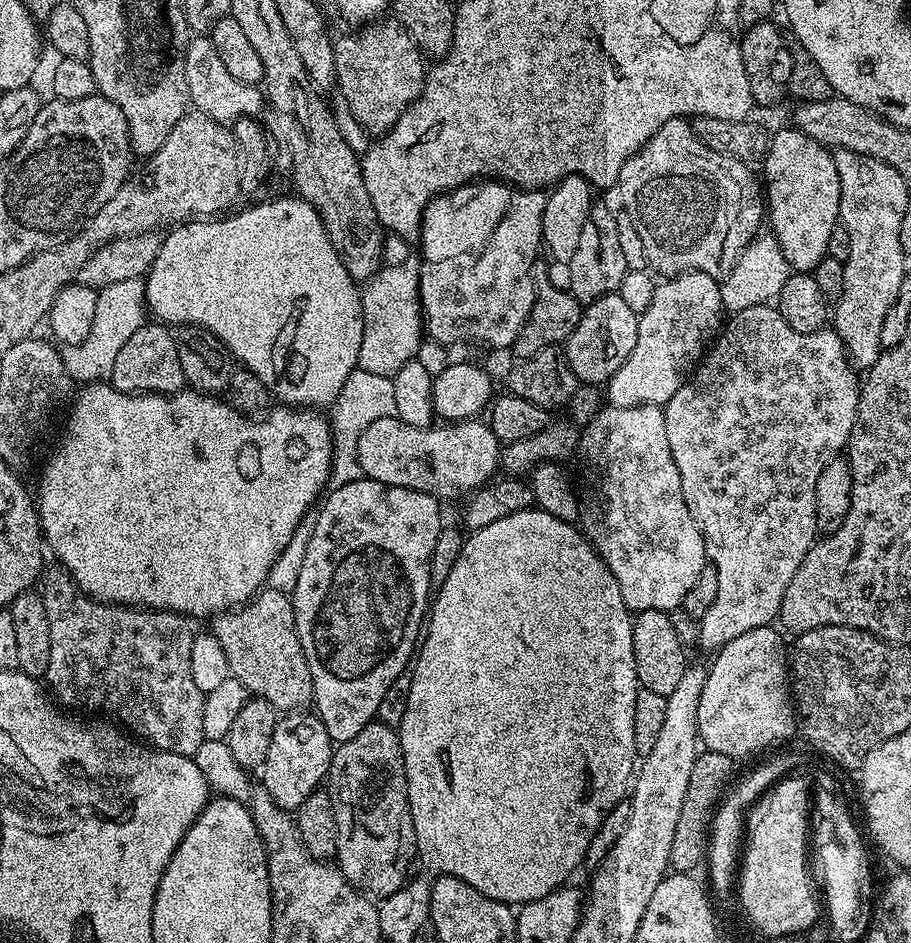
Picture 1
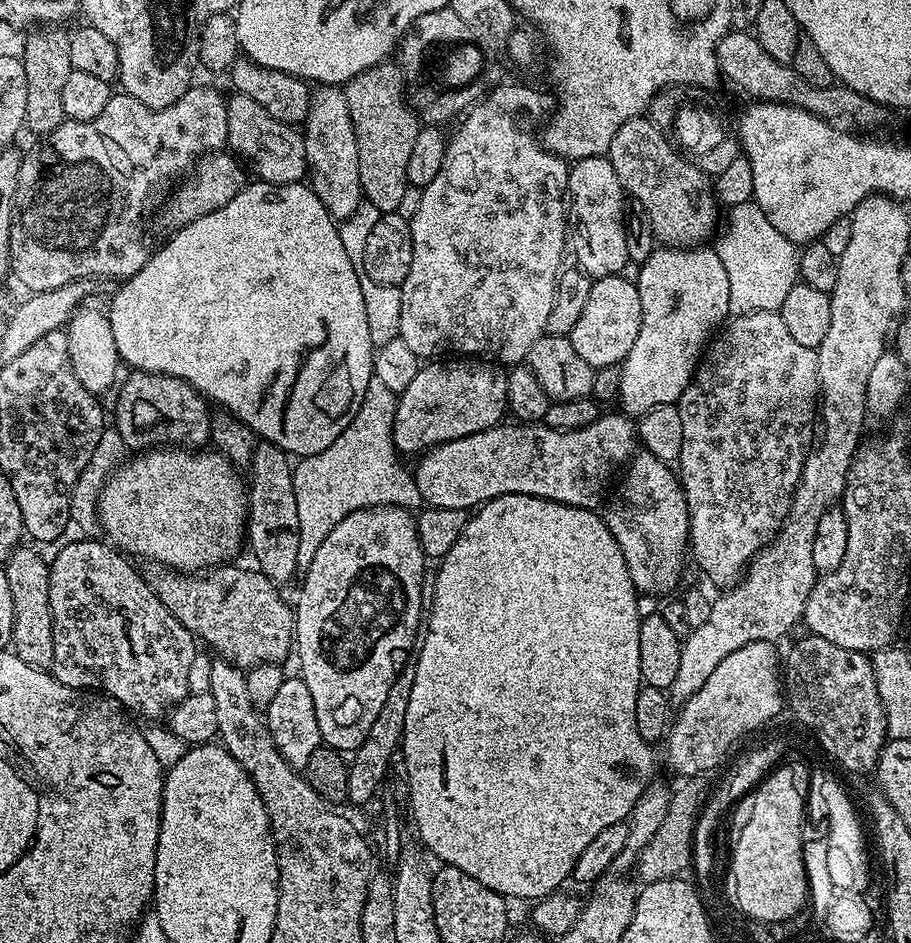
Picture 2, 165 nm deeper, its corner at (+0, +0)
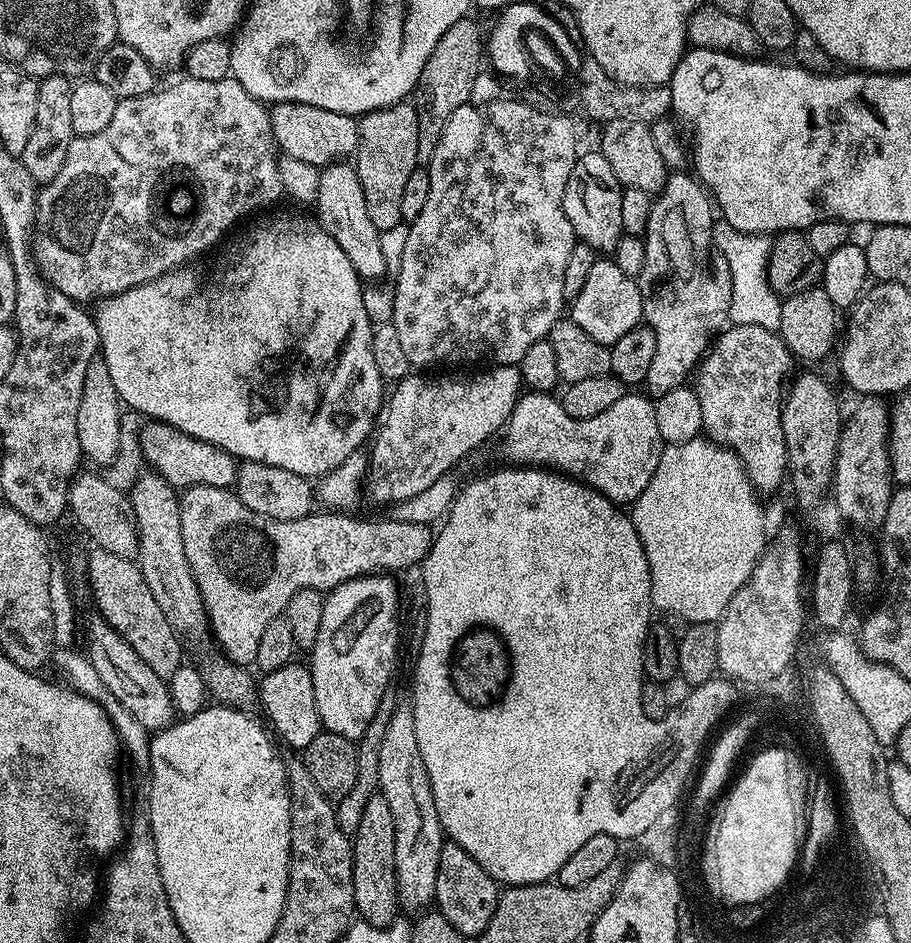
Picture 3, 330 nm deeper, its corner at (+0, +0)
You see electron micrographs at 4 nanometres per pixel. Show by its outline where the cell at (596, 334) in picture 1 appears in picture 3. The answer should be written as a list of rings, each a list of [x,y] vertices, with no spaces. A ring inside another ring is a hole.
[[[597,258],[594,266],[590,266],[590,274],[582,285],[582,290],[570,302],[570,318],[594,342],[611,346],[622,338],[622,334],[630,334],[630,330],[641,327],[644,319],[644,299],[640,293],[639,283],[633,277],[622,274],[618,270],[615,259]]]

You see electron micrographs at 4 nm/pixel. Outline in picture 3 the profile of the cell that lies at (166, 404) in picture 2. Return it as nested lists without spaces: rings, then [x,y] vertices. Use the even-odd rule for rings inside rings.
[[[148,422],[145,425],[140,432],[140,452],[148,463],[145,465],[163,480],[180,490],[194,486],[231,489],[235,485],[238,461],[226,450],[210,442],[202,442],[169,424]]]

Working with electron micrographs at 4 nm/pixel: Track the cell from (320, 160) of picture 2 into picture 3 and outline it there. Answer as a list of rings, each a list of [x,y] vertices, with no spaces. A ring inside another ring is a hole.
[[[329,162],[319,169],[317,200],[314,203],[315,219],[320,221],[321,226],[326,230],[326,234],[330,234],[330,238],[334,238],[334,242],[338,242],[338,246],[342,246],[342,251],[346,254],[346,258],[350,258],[350,266],[354,266],[354,270],[361,281],[379,281],[376,279],[383,274],[384,267],[388,264],[387,258],[384,257],[384,248],[380,245],[382,234],[374,226],[374,222],[370,222],[370,218],[366,214],[366,200],[362,194],[362,184],[358,182],[358,174],[355,167],[351,163],[336,163],[340,162]]]

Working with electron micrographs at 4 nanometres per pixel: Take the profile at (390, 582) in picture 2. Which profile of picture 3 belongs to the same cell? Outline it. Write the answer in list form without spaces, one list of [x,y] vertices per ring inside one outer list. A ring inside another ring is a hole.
[[[388,574],[359,576],[342,582],[327,593],[310,649],[314,702],[323,731],[342,734],[353,742],[360,740],[371,720],[381,711],[380,699],[384,696],[384,687],[392,672],[392,659],[396,656],[398,620],[396,624],[396,584],[392,580],[395,579]]]

